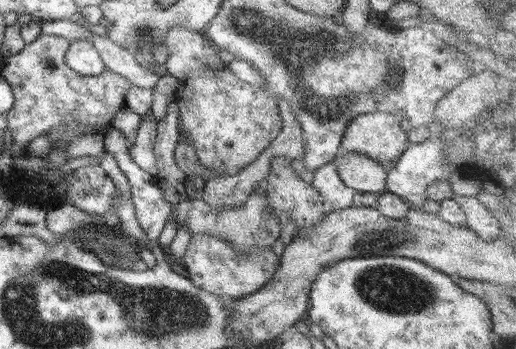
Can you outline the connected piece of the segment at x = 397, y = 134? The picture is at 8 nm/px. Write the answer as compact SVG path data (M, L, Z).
M370 112L354 116L346 124L339 152L355 152L388 164L402 155L407 137L396 115Z

